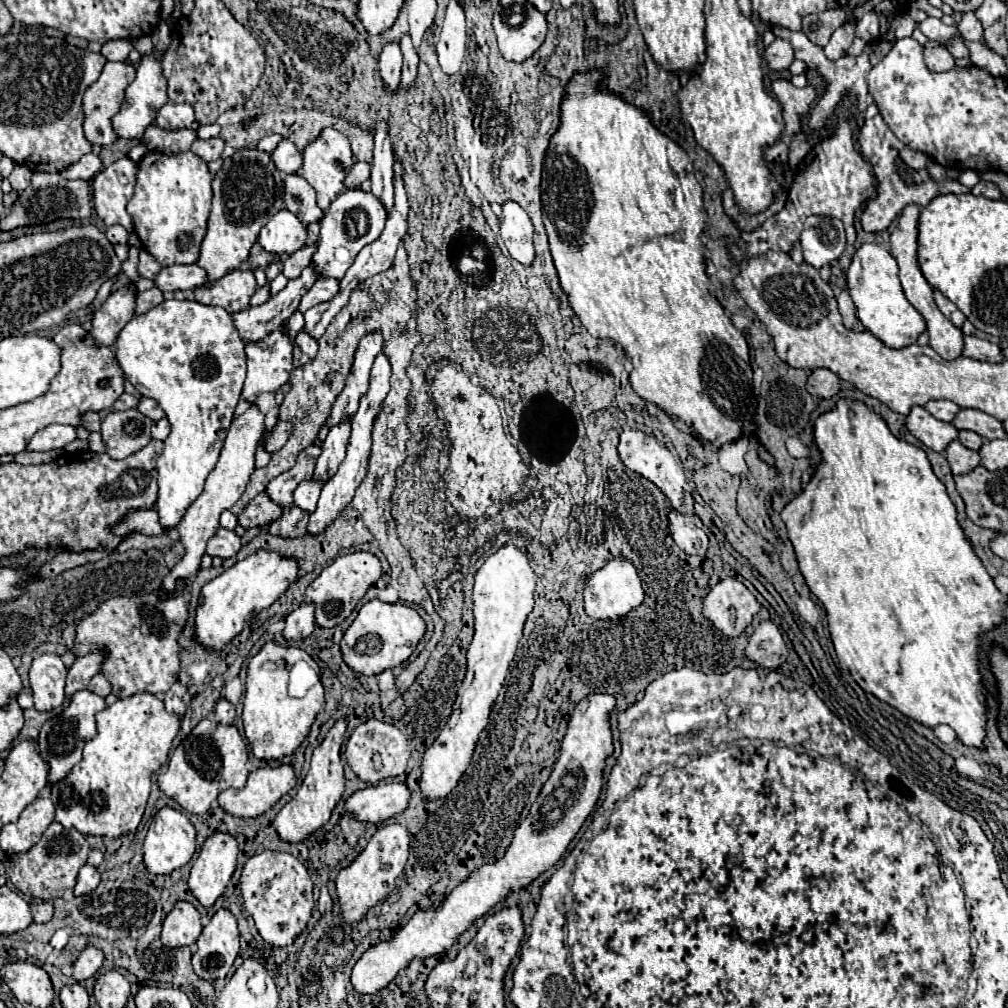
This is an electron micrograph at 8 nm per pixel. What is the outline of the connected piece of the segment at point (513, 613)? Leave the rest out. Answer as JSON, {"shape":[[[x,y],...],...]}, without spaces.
{"shape":[[[505,545],[493,553],[475,573],[473,587],[473,615],[475,615],[475,635],[467,649],[467,671],[465,679],[457,689],[453,711],[447,719],[447,725],[425,751],[423,757],[423,775],[421,791],[427,799],[447,797],[459,783],[461,775],[471,763],[475,743],[481,731],[489,723],[491,707],[503,687],[503,681],[509,673],[509,665],[515,657],[519,639],[523,635],[523,623],[533,609],[533,591],[535,591],[535,573],[529,567],[527,555],[513,545]]]}

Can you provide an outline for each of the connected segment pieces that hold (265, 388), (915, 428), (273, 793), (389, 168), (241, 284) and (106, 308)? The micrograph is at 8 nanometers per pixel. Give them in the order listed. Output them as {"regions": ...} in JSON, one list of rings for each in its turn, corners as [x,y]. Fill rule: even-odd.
{"regions":[[[[281,325],[277,331],[269,333],[261,341],[247,343],[245,355],[247,355],[247,379],[245,379],[245,385],[243,385],[241,399],[253,403],[259,393],[273,393],[283,383],[289,381],[291,371],[293,371],[293,345],[291,345],[291,341],[285,333],[285,325]]],[[[913,407],[907,415],[907,429],[929,449],[945,451],[951,441],[957,439],[957,429],[951,423],[935,419],[925,407]]],[[[287,763],[279,767],[261,767],[249,773],[247,785],[243,789],[221,791],[217,803],[229,815],[257,817],[269,811],[283,795],[287,795],[295,783],[295,771]]],[[[381,121],[375,127],[375,159],[371,167],[371,193],[385,205],[385,211],[393,209],[393,151],[387,135],[387,123]]],[[[235,269],[215,281],[211,287],[197,287],[195,301],[203,305],[223,307],[227,313],[237,313],[249,307],[249,299],[255,293],[257,283],[253,271]]],[[[125,285],[111,293],[107,301],[95,311],[91,335],[95,337],[97,345],[115,343],[119,331],[135,315],[135,297],[137,293],[129,285]]]]}

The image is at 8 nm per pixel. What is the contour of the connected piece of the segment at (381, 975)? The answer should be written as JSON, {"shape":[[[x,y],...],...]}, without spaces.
{"shape":[[[593,693],[581,699],[569,719],[567,733],[561,739],[561,753],[555,767],[545,781],[539,797],[529,809],[529,815],[513,831],[513,841],[505,849],[503,857],[493,863],[481,865],[465,881],[461,881],[447,897],[435,907],[419,909],[407,925],[399,927],[387,941],[371,945],[353,965],[351,985],[357,993],[373,995],[385,989],[391,979],[403,971],[413,959],[425,959],[447,951],[463,931],[467,931],[475,919],[487,915],[491,907],[505,901],[513,891],[525,889],[543,871],[553,867],[581,829],[587,815],[595,809],[595,803],[603,785],[605,759],[613,753],[609,711],[615,707],[613,695]]]}

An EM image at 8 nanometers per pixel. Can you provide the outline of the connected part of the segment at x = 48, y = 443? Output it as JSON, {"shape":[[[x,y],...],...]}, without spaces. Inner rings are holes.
{"shape":[[[49,425],[41,429],[31,441],[29,441],[29,451],[51,451],[51,449],[63,449],[71,441],[77,439],[75,427],[71,425]]]}

